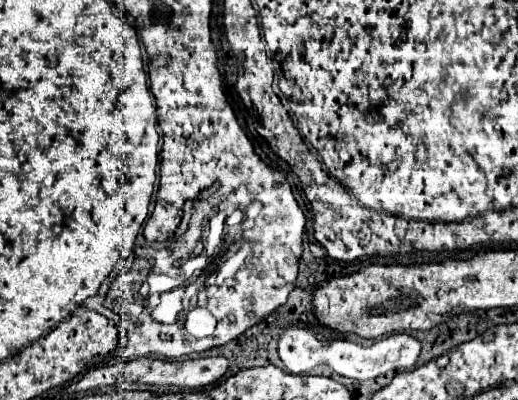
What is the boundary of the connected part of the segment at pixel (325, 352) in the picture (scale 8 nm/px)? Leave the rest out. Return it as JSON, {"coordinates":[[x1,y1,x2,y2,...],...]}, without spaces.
{"coordinates":[[290,327,284,331,284,335,278,341,278,355,284,363,284,369,294,375,306,375,312,367,326,363,330,365,338,375,356,379,356,381,366,381,366,379,376,379,378,375,384,375,388,371,402,371,410,369,416,365,416,359,420,355,420,341,406,333,396,333,382,337,370,347,362,347,350,341,334,339,334,341,318,341,308,329,302,327]]}

